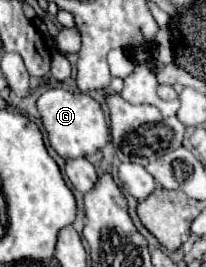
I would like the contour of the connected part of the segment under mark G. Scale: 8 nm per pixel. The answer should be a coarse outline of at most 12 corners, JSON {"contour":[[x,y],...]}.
{"contour":[[51,88],[37,110],[61,158],[81,158],[109,140],[89,94]]}

